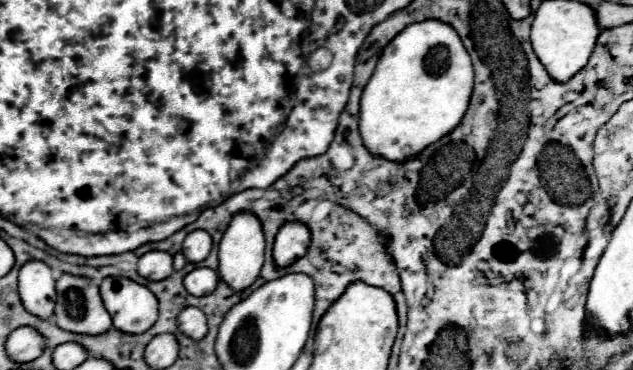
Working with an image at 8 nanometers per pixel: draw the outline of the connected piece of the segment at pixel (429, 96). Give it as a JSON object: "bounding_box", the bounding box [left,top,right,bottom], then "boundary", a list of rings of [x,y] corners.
{"bounding_box":[359,20,473,162],"boundary":[[[423,20],[399,32],[383,50],[373,76],[361,94],[359,134],[373,156],[383,156],[391,162],[405,162],[421,154],[429,144],[437,142],[459,126],[473,90],[473,64],[457,36],[457,32],[439,20]]]}

